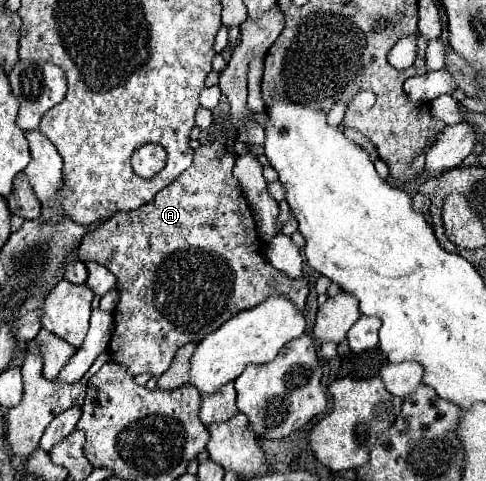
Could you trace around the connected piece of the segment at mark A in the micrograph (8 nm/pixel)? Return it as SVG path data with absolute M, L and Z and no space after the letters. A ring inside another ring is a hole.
M220 143L200 145L194 151L194 163L168 187L164 187L148 205L134 211L114 213L100 223L94 231L88 231L78 247L82 261L96 261L106 265L116 275L116 289L120 301L114 309L114 335L108 345L110 361L116 361L128 369L130 375L150 373L160 377L174 359L178 347L186 343L198 343L228 317L238 311L260 305L270 293L288 295L296 309L304 311L308 297L308 279L292 279L286 273L274 269L264 259L262 241L256 233L256 221L246 199L240 195L240 185L232 175L236 157Z

